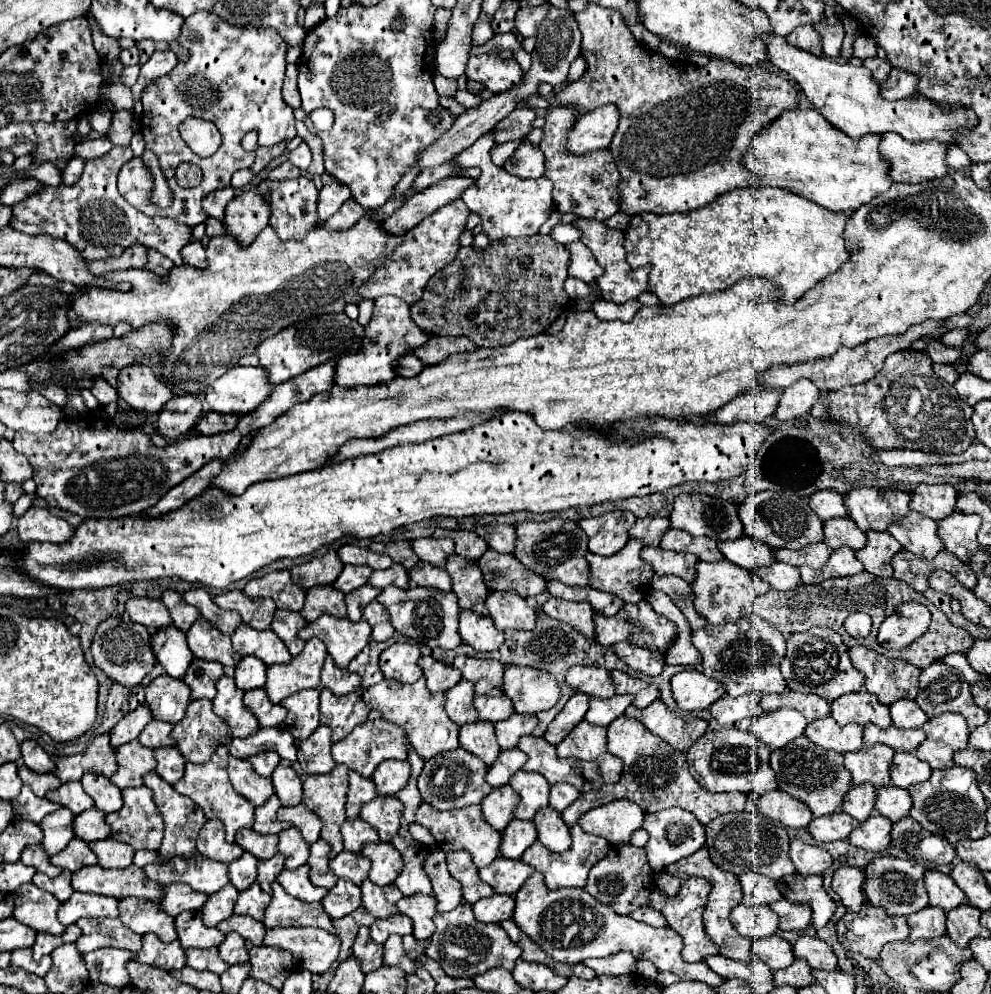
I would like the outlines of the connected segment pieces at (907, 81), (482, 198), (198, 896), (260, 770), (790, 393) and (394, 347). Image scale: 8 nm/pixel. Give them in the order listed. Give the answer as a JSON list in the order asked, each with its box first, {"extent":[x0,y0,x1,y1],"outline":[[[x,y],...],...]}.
[{"extent":[881,68,917,100],"outline":[[[893,68],[887,80],[881,84],[881,98],[885,100],[909,98],[913,96],[913,88],[917,88],[917,76],[911,76],[911,72],[897,72],[897,68]]]},{"extent":[453,132,555,240],"outline":[[[487,132],[481,138],[477,138],[473,146],[469,146],[467,150],[463,150],[453,158],[453,162],[459,168],[471,168],[471,166],[481,168],[481,176],[463,192],[463,200],[471,212],[477,212],[481,216],[483,232],[491,240],[509,236],[533,236],[539,232],[539,228],[547,222],[547,218],[555,210],[551,198],[553,184],[549,184],[545,176],[541,180],[521,180],[517,176],[509,176],[503,168],[491,162],[489,152],[493,146],[495,146],[493,132]]]},{"extent":[161,884,207,916],"outline":[[[169,884],[165,888],[165,896],[161,900],[161,908],[169,912],[169,916],[177,916],[185,910],[199,910],[207,902],[207,894],[195,892],[187,884]]]},{"extent":[249,752,279,778],"outline":[[[259,752],[259,754],[255,754],[253,758],[249,758],[249,762],[253,764],[253,768],[255,768],[255,772],[259,774],[259,776],[265,776],[265,778],[269,778],[271,774],[273,774],[273,770],[277,768],[277,764],[279,764],[279,756],[277,756],[277,752]]]},{"extent":[773,380,821,422],"outline":[[[797,380],[797,384],[791,384],[789,388],[783,390],[773,416],[781,422],[795,420],[795,418],[811,412],[819,394],[821,394],[819,388],[815,384],[809,384],[809,380]]]},{"extent":[335,296,429,388],"outline":[[[381,296],[375,300],[371,322],[365,328],[365,348],[357,354],[341,356],[335,366],[335,384],[341,388],[353,388],[353,386],[375,386],[393,380],[393,360],[397,356],[409,354],[411,348],[421,346],[429,334],[421,332],[417,324],[413,324],[409,316],[409,306],[403,300],[397,300],[397,296]]]}]

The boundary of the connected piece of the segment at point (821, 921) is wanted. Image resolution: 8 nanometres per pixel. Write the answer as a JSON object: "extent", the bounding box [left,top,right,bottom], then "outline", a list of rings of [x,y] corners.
{"extent":[779,874,835,928],"outline":[[[789,874],[781,878],[779,890],[783,892],[783,898],[791,902],[809,904],[813,908],[813,926],[821,928],[829,922],[829,918],[835,912],[835,902],[823,888],[821,876],[803,876],[803,874]]]}

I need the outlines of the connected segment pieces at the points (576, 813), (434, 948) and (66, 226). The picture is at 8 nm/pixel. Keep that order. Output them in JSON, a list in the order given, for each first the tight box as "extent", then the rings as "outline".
[{"extent":[563,716,747,826],"outline":[[[619,716],[617,720],[613,720],[607,728],[607,738],[609,738],[609,752],[617,758],[623,760],[623,776],[617,784],[607,784],[599,790],[599,796],[595,796],[593,792],[581,794],[569,808],[565,808],[563,812],[563,820],[567,826],[575,826],[577,818],[601,804],[613,802],[613,800],[621,800],[627,798],[635,804],[641,806],[643,812],[659,812],[665,808],[683,808],[691,814],[697,816],[697,820],[707,826],[711,820],[715,820],[721,814],[727,812],[739,812],[745,810],[745,800],[747,794],[743,792],[727,792],[727,794],[713,794],[707,792],[687,770],[687,760],[683,752],[673,752],[673,748],[669,748],[669,744],[665,744],[665,740],[661,740],[659,736],[653,736],[651,732],[647,732],[647,728],[639,722],[633,720],[629,716]]]},{"extent":[427,902,521,978],"outline":[[[467,902],[457,906],[451,912],[435,916],[437,930],[431,936],[427,946],[427,956],[441,964],[447,976],[455,978],[473,978],[491,968],[513,970],[515,960],[521,956],[521,948],[509,940],[505,930],[499,924],[481,924],[475,920],[473,910]]]},{"extent":[9,146,193,266],"outline":[[[113,146],[113,150],[105,156],[85,160],[83,174],[75,184],[59,184],[57,188],[43,186],[39,192],[33,192],[25,200],[13,204],[13,218],[9,224],[15,230],[33,236],[51,234],[61,238],[69,242],[87,262],[115,258],[129,246],[141,244],[159,250],[163,256],[171,258],[175,266],[181,266],[181,248],[189,244],[193,228],[171,218],[149,218],[127,204],[117,190],[117,174],[131,156],[133,152],[129,146]]]}]

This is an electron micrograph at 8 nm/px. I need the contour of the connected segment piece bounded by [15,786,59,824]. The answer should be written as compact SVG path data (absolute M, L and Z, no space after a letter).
M23 786L17 800L15 800L15 818L19 820L31 820L31 822L41 822L47 814L55 812L59 806L47 798L39 798L33 794L29 786Z

